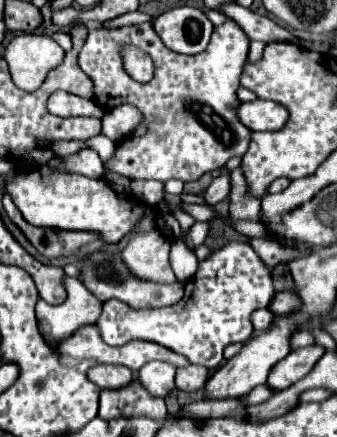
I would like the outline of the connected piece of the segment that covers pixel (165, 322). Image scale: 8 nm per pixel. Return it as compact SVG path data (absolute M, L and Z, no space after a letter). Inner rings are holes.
M230 242L200 262L196 274L186 282L184 298L178 304L154 310L134 310L124 302L110 298L104 302L98 328L102 340L110 346L122 346L130 340L144 338L184 354L192 364L216 368L222 362L222 352L228 344L244 344L252 338L254 328L250 316L254 310L266 308L272 296L272 274L252 246Z

